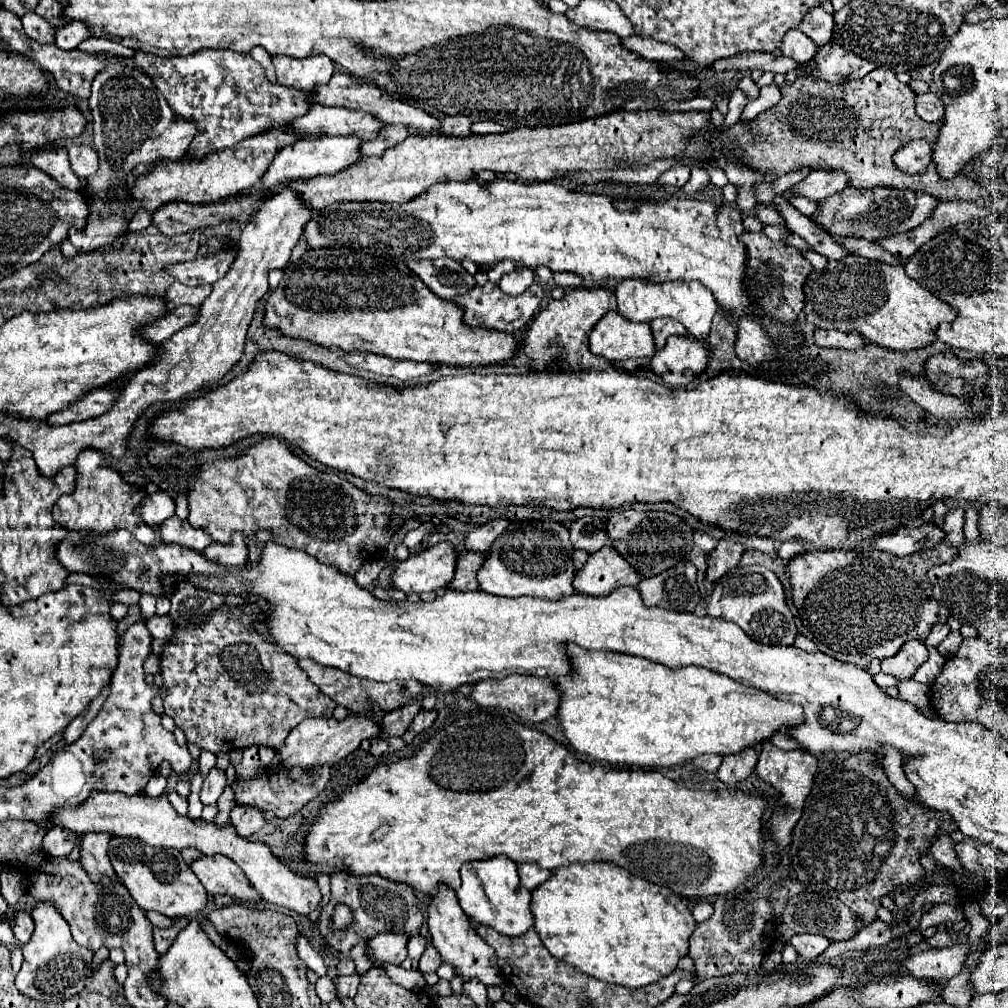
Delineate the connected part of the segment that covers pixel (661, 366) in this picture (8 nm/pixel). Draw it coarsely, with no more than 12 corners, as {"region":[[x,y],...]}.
{"region":[[669,337],[651,357],[660,383],[677,389],[707,369],[707,343]]}

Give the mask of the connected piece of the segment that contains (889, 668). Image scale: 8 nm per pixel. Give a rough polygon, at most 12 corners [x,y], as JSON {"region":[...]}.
{"region":[[909,641],[881,661],[881,671],[909,679],[929,657],[923,641]]}

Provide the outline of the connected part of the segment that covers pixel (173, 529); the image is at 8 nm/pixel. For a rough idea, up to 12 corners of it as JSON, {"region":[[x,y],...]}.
{"region":[[173,517],[161,525],[161,539],[191,547],[199,535]]}

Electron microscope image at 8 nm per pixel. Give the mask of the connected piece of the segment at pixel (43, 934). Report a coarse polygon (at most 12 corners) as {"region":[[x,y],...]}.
{"region":[[37,903],[17,989],[63,1003],[91,975],[93,953]]}

